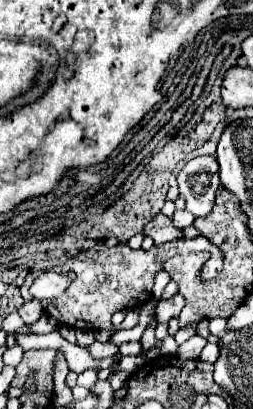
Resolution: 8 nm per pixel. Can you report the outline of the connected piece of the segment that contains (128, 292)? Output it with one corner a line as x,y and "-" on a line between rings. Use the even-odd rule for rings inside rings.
199,235
195,239
177,239
177,241
169,241
165,245
153,245
149,251
145,249
131,249
129,245
117,243
117,245
107,245
107,243
95,243
95,247
79,251
75,257
69,259
69,269
73,269
77,273
77,279
71,283
71,287
57,299
41,299
41,305
45,309
47,315
55,317
61,325
69,325
69,327
79,327
79,329
87,329
87,331
113,331
113,323
111,317
115,311
125,311
125,309
133,309
143,305
149,297
151,297
151,289
153,289
153,277
159,269
163,269
163,263
173,257
173,255
189,255
189,253
199,253
199,251
209,251
215,249
213,243
209,243
209,239
205,239
205,235

